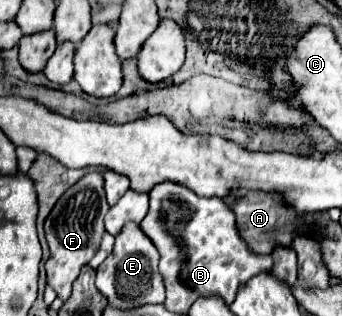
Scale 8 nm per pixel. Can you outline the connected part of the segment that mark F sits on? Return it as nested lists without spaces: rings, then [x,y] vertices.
[[[90,172],[84,178],[80,178],[62,198],[58,200],[56,208],[50,212],[50,216],[44,222],[46,242],[50,248],[50,258],[44,264],[46,268],[46,282],[56,290],[56,294],[62,300],[70,298],[72,282],[80,274],[82,266],[86,266],[92,256],[96,254],[100,246],[100,238],[104,234],[104,216],[108,212],[108,202],[102,190],[102,174]]]

